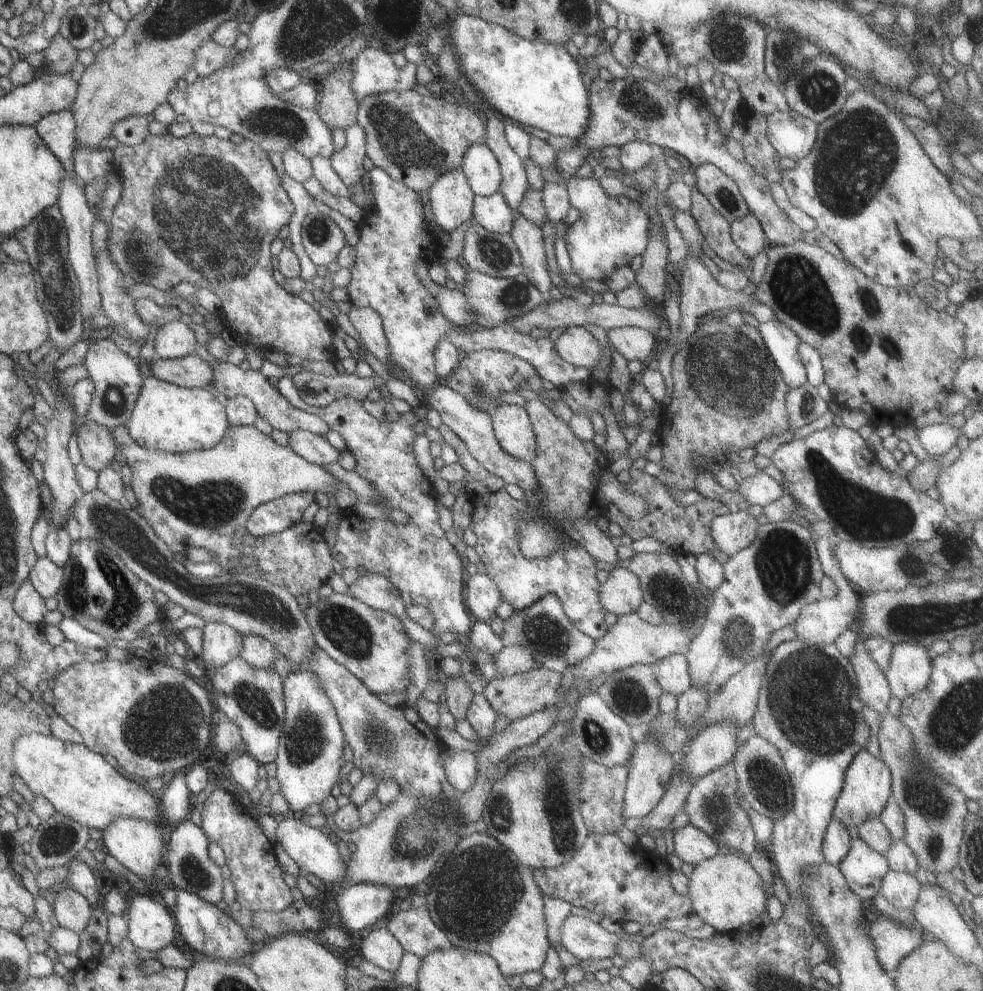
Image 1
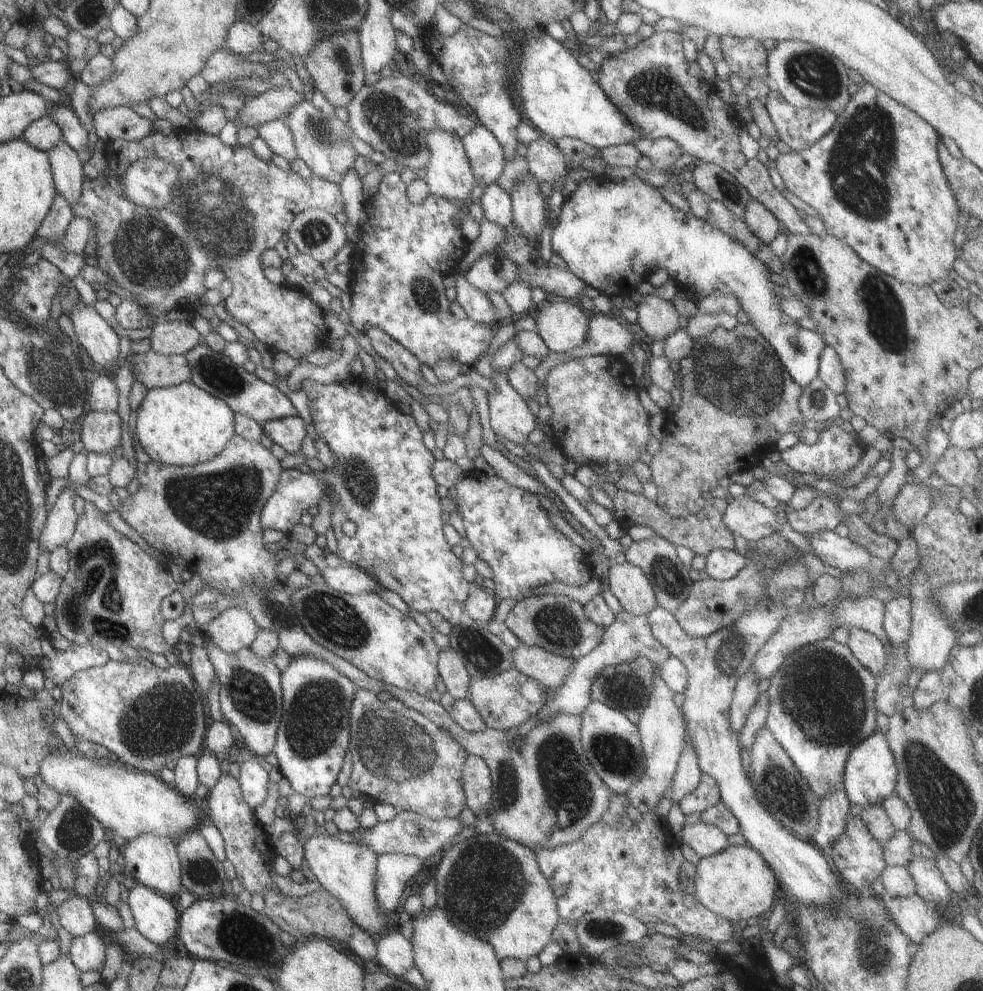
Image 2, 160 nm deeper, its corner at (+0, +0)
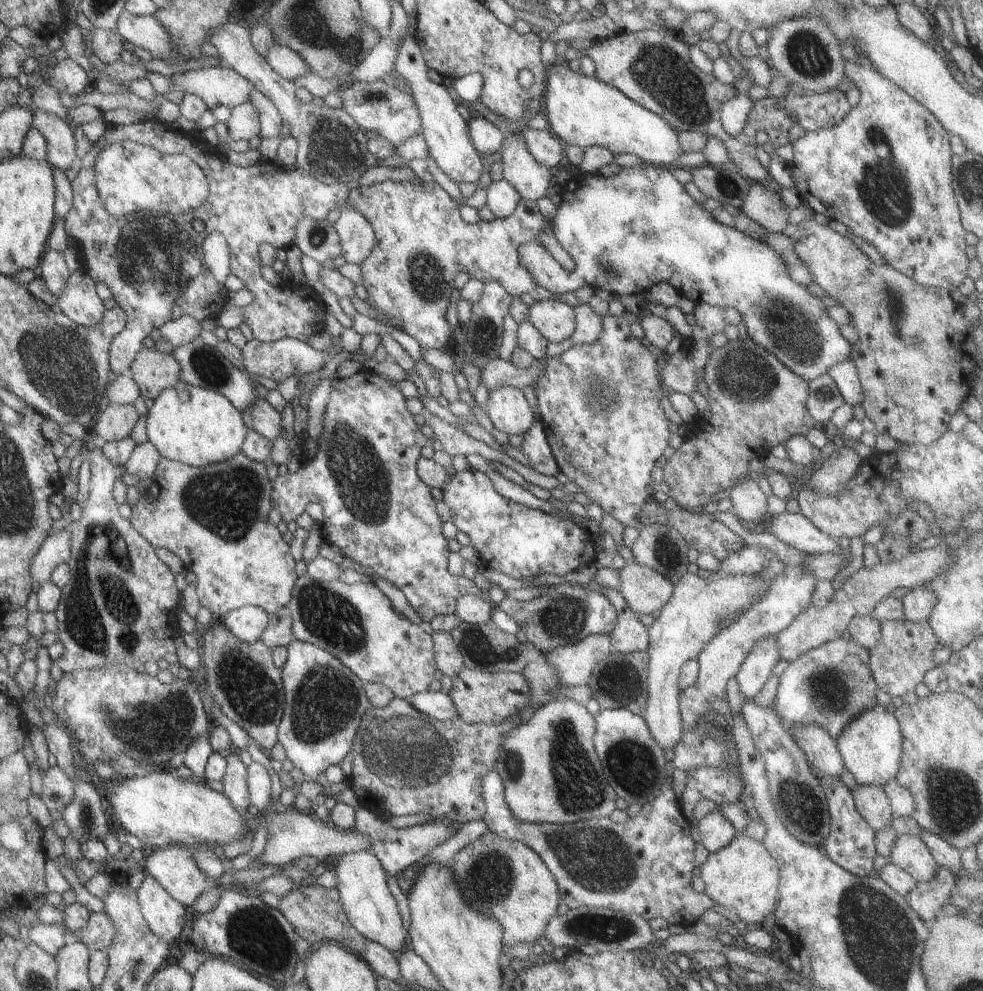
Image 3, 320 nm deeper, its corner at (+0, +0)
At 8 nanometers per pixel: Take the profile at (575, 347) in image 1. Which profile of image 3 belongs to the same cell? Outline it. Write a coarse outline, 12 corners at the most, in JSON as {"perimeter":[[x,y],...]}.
{"perimeter":[[533,302],[526,320],[549,343],[569,338],[573,307]]}

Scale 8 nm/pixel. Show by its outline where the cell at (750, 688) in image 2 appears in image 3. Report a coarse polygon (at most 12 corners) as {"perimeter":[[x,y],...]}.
{"perimeter":[[775,636],[755,642],[734,674],[752,699],[780,660]]}

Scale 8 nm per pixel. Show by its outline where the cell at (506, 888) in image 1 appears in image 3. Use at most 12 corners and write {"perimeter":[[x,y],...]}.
{"perimeter":[[486,830],[449,856],[463,901],[503,945],[535,944],[556,913],[553,875]]}

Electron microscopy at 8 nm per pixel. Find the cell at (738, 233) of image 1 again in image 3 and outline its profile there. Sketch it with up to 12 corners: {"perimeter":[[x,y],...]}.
{"perimeter":[[750,184],[741,215],[782,233],[791,209],[776,189]]}

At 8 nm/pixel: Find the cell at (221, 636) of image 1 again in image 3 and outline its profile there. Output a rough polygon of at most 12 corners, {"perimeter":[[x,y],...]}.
{"perimeter":[[244,605],[216,621],[239,642],[251,643],[265,630],[269,615]]}

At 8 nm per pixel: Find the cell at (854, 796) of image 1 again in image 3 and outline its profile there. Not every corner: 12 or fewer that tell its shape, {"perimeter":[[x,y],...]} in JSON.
{"perimeter":[[875,703],[836,738],[857,785],[894,778],[901,756],[893,708]]}

